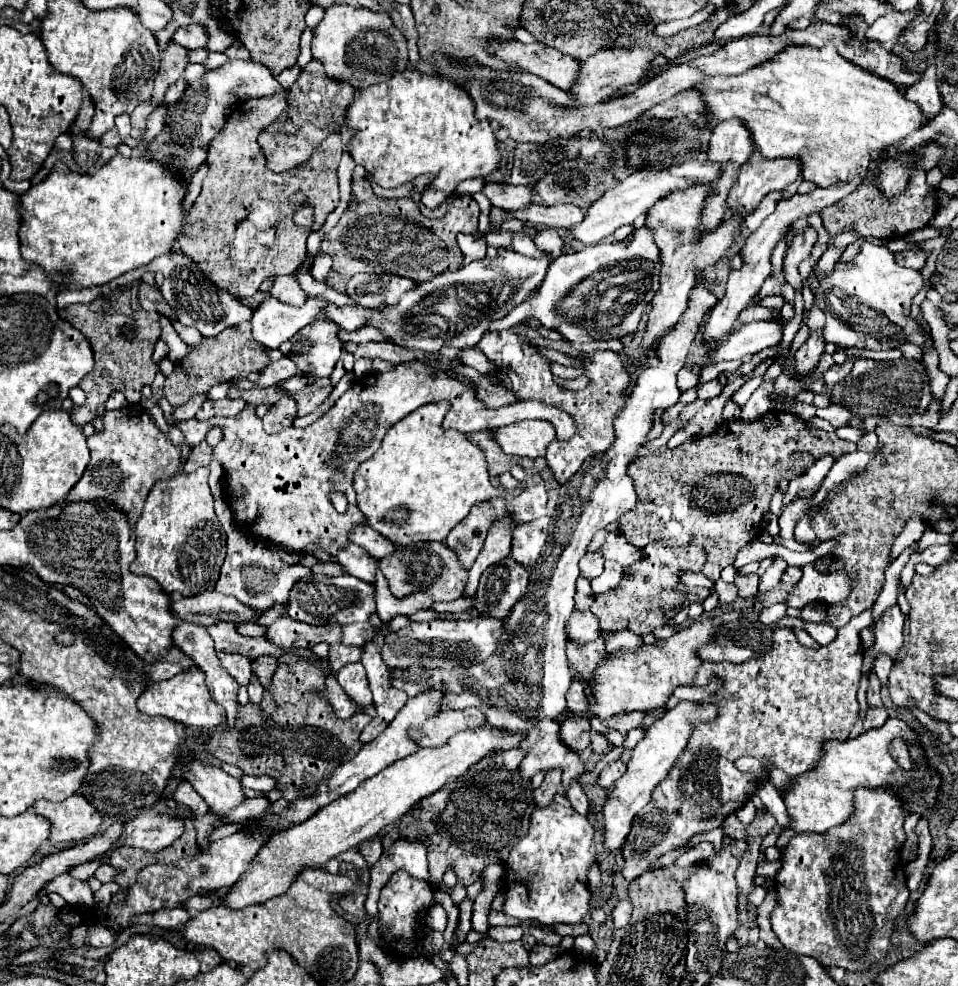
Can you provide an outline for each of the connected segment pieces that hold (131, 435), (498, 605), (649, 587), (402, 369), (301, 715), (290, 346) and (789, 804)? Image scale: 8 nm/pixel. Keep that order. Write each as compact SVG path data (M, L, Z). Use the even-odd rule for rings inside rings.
M128 404L120 410L106 410L102 420L104 420L102 432L94 432L92 436L88 436L88 448L92 458L86 466L86 472L80 478L80 482L68 492L64 502L108 502L110 506L122 510L128 518L128 524L134 526L142 514L144 500L152 486L180 472L180 450L172 442L168 442L168 438L156 428L152 416L140 404Z
M504 558L498 564L492 564L484 570L480 586L476 592L476 610L484 616L504 618L512 606L526 594L530 572L524 566L518 566L514 558Z
M650 542L646 548L642 548L642 552L644 556L628 568L618 588L598 594L594 598L590 612L598 618L602 632L632 630L638 636L652 634L656 628L672 624L672 618L666 616L668 610L674 610L676 606L686 602L704 602L704 598L710 594L710 590L706 588L684 588L684 590L676 588L682 584L680 574L684 570L692 572L702 570L702 566L706 564L704 550L692 550L690 546L666 548L662 542Z
M420 360L402 362L392 372L370 374L364 380L356 380L354 386L348 392L344 392L340 396L340 400L324 416L320 416L314 424L310 424L306 428L288 428L288 430L282 430L280 434L266 434L262 428L262 420L256 416L254 404L246 404L246 408L234 418L210 418L210 420L202 420L202 422L192 418L188 422L180 422L178 426L182 428L185 440L192 446L196 446L197 442L202 442L212 426L222 428L224 436L222 436L220 444L214 448L212 460L218 460L222 470L224 470L222 484L226 488L226 498L228 498L230 510L234 514L234 520L240 526L244 524L250 534L260 536L262 540L266 540L270 544L286 546L286 548L292 548L300 554L312 554L316 550L324 550L324 552L336 556L338 550L342 550L350 544L348 534L352 532L352 528L366 522L366 518L362 518L362 512L356 506L356 496L354 496L354 488L352 488L352 480L354 480L358 466L362 462L366 462L378 450L378 446L382 444L382 438L390 426L394 426L398 420L402 420L404 416L408 416L410 412L420 408L422 404L438 402L438 400L448 400L452 404L450 414L446 414L444 426L456 428L456 430L466 432L466 434L486 430L486 428L508 426L512 422L520 422L526 418L540 418L540 420L552 422L556 432L558 432L560 442L570 440L574 430L578 430L574 426L574 418L570 418L570 414L566 414L564 410L556 410L554 406L546 406L542 402L528 400L528 402L516 402L512 406L504 406L498 410L486 408L466 384L462 384L460 380L448 378L442 370L438 372ZM334 492L342 492L344 496L348 496L348 510L344 514L336 512L336 508L330 500L330 496Z
M300 660L296 664L278 666L270 684L278 710L266 718L256 704L240 706L236 728L212 732L212 738L206 742L206 750L222 762L236 764L246 774L266 774L276 778L284 798L294 802L302 786L314 786L314 782L318 782L318 778L326 778L338 762L346 762L358 754L364 746L360 742L360 734L370 722L370 716L362 712L348 720L338 718L332 704L322 696L324 680L324 672L320 672L312 662Z
M318 318L314 326L304 326L290 342L284 342L280 350L290 356L302 374L314 374L316 378L330 376L336 362L340 360L342 340L338 338L340 328L326 318ZM300 346L298 352L294 348Z
M888 718L888 722L882 728L868 730L852 740L826 742L826 756L818 762L818 766L810 774L794 778L786 790L784 802L792 818L790 828L796 832L826 832L834 826L840 826L842 822L846 822L846 818L854 814L854 790L858 790L858 786L894 790L906 814L914 812L924 816L928 808L938 800L942 776L928 762L912 762L910 770L902 770L890 754L890 742L894 738L906 740L908 746L922 748L918 732L912 730L908 722L900 718Z

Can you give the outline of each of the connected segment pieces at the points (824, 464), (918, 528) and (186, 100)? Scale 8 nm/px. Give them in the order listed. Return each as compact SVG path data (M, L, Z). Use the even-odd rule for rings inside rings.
M823 456L822 458L816 460L804 475L790 481L788 490L783 496L782 512L784 507L793 500L793 497L797 492L801 490L815 489L828 474L833 463L834 459L831 456Z
M912 518L910 520L910 524L906 524L906 528L902 530L902 536L898 536L896 538L896 542L894 542L894 552L890 554L892 558L896 558L896 556L900 556L902 554L902 550L906 548L906 546L910 546L914 540L918 540L922 534L924 534L924 524L920 524L920 520L918 518Z
M230 60L224 66L206 72L200 80L192 80L188 90L184 92L182 100L176 104L170 104L168 116L166 116L166 126L160 132L160 136L148 146L150 156L156 160L166 160L168 156L176 156L178 164L182 170L192 176L196 168L206 160L208 152L208 142L220 132L224 126L226 118L226 104L230 104L234 98L238 102L250 100L250 98L262 98L262 96L272 96L276 92L282 92L284 88L276 80L262 62L244 62L244 60Z

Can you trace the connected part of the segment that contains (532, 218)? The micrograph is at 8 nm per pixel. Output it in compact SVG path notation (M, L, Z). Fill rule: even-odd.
M532 204L526 210L512 212L514 218L522 220L528 226L542 226L542 228L570 228L586 216L582 208L574 204L556 204L556 206L542 206L542 204Z

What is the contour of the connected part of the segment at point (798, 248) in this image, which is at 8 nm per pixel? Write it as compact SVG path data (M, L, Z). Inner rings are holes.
M808 226L804 230L804 234L798 234L794 238L792 246L786 252L786 258L784 258L784 276L786 276L786 282L792 288L796 288L798 292L802 292L802 288L804 288L804 280L802 280L802 276L798 272L798 266L802 264L804 258L810 258L810 252L812 252L812 248L816 244L816 238L818 238L816 230Z

